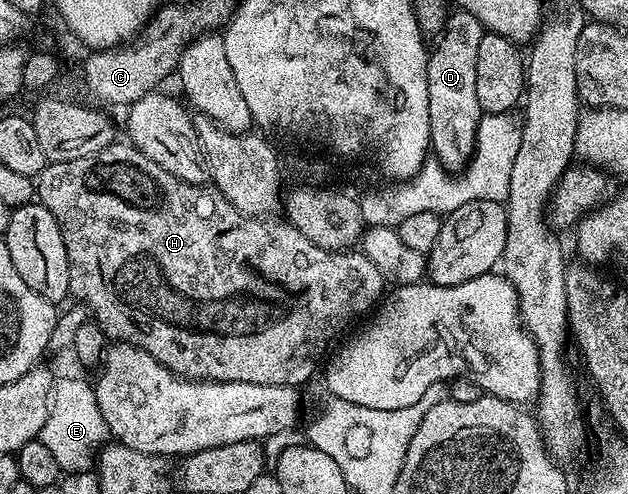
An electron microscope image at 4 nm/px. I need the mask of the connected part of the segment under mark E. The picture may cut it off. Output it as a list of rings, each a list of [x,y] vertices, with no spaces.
[[[72,376],[57,377],[51,394],[48,420],[45,421],[38,441],[51,449],[63,473],[85,473],[95,463],[95,452],[109,439],[107,424],[96,402],[93,385]]]

